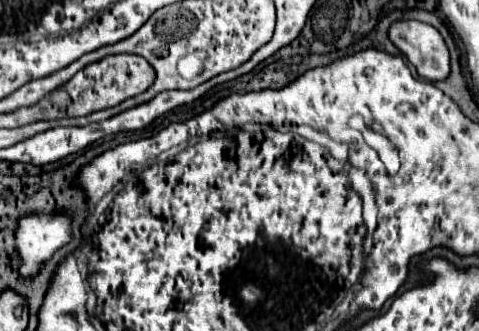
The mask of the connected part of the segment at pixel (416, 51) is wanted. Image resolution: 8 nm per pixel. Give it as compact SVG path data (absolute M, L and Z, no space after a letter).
M418 20L392 22L388 38L410 60L410 64L416 66L422 78L436 82L450 74L448 48L434 26Z

